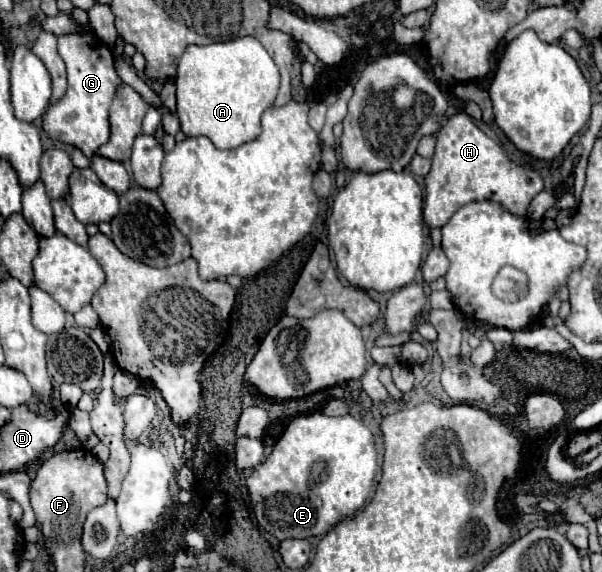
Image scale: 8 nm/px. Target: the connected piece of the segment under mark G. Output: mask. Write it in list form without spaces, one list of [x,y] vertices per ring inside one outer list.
[[[93,32],[59,36],[59,54],[67,66],[67,92],[51,104],[43,116],[43,130],[59,142],[79,148],[85,156],[93,156],[99,146],[109,140],[109,106],[121,78],[113,66],[111,48]]]

